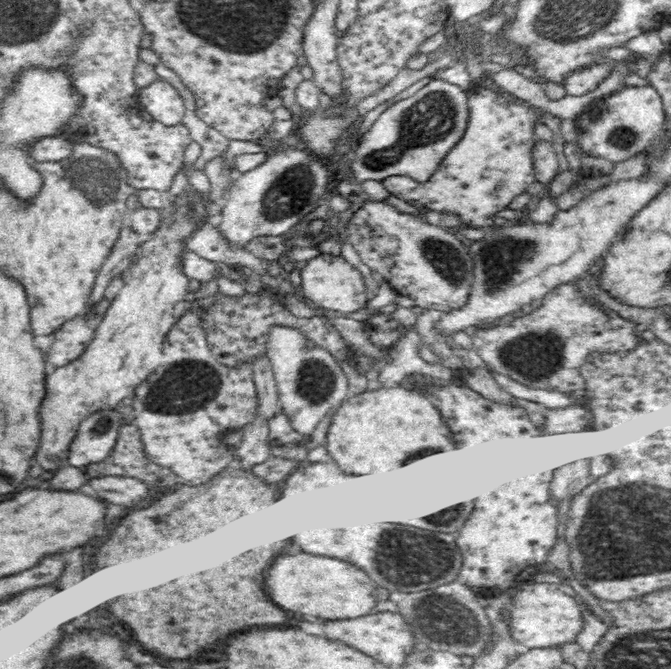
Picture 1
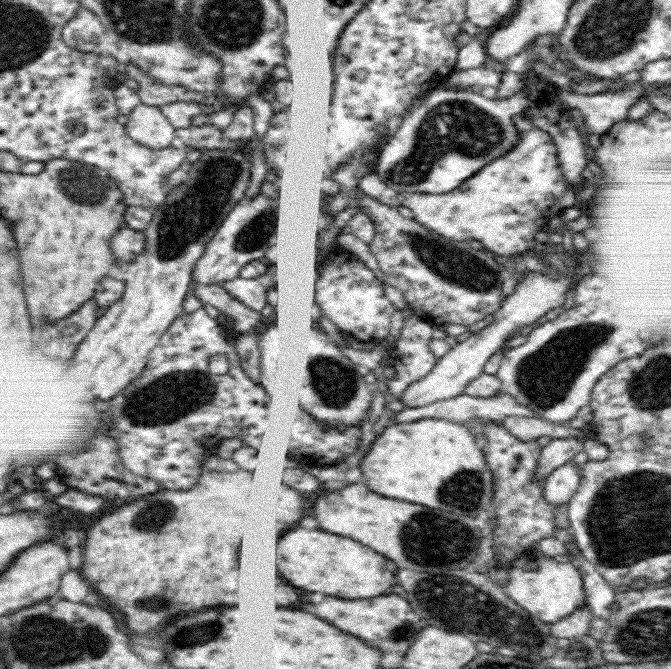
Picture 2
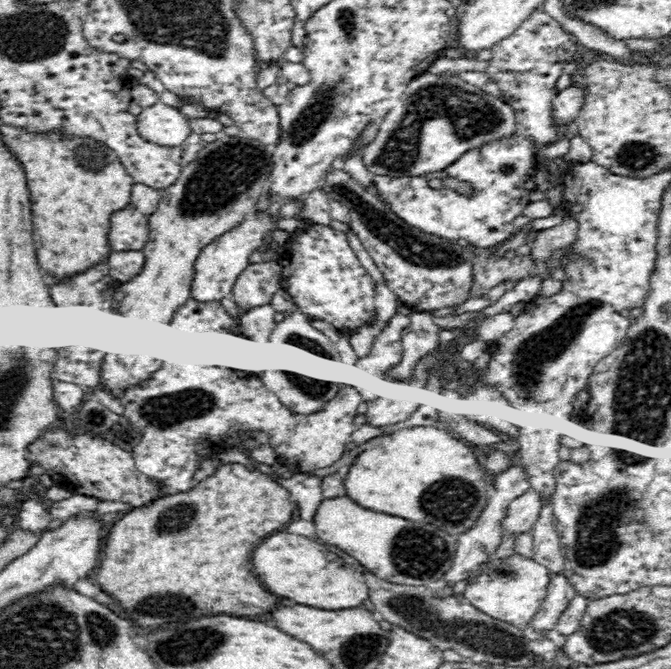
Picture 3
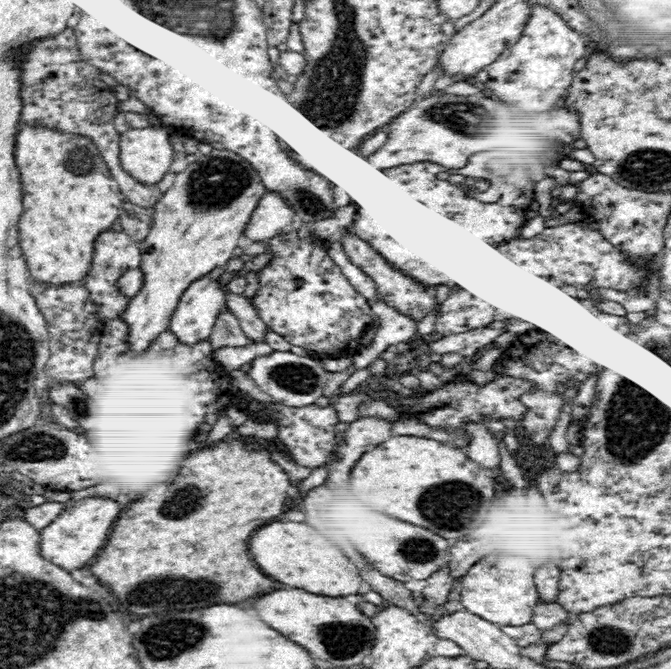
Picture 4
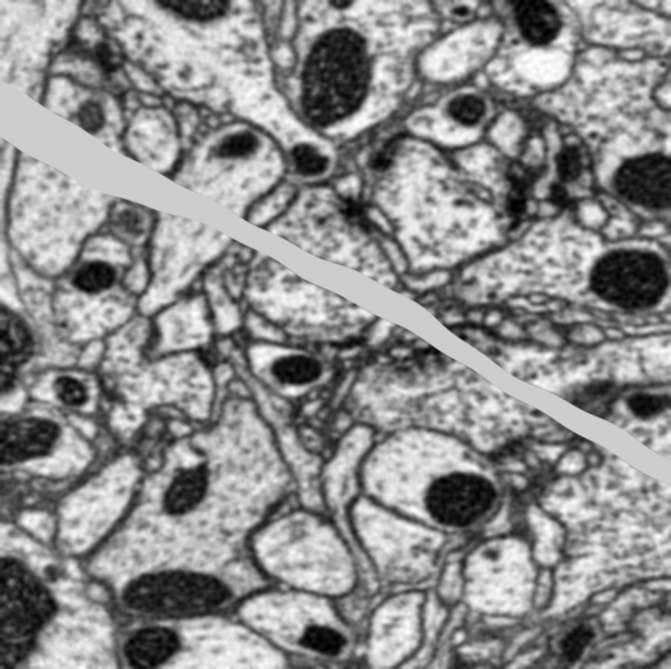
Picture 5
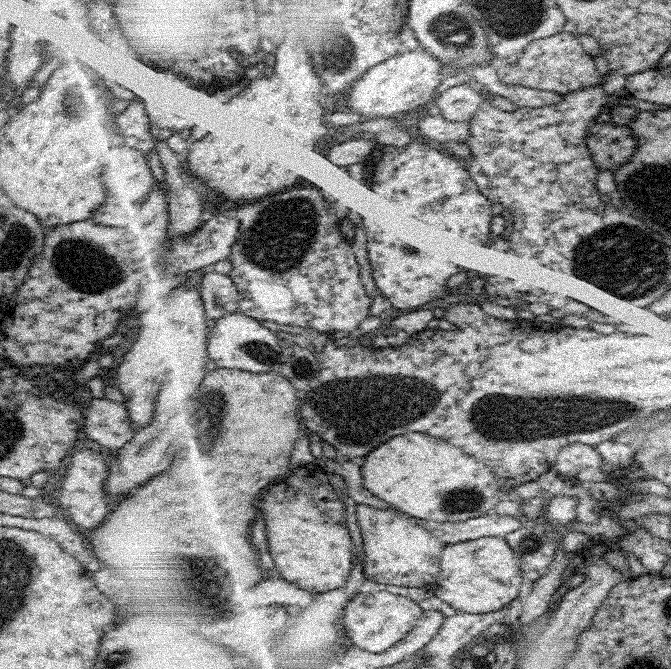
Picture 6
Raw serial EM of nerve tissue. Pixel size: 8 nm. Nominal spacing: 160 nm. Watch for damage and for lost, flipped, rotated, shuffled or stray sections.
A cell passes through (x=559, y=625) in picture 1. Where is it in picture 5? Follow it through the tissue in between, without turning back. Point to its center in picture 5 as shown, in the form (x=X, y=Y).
(x=501, y=576)

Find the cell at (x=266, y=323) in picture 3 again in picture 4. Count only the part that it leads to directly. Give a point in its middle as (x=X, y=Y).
(x=227, y=333)

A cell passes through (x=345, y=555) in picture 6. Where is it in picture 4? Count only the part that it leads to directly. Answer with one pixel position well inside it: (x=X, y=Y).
(x=292, y=552)

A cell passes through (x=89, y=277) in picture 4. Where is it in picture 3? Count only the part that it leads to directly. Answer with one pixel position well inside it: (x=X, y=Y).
(x=129, y=228)

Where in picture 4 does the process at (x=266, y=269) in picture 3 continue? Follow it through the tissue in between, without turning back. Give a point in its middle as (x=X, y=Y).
(x=252, y=327)

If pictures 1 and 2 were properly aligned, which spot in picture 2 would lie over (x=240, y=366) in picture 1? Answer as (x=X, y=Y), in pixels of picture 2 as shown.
(x=235, y=381)

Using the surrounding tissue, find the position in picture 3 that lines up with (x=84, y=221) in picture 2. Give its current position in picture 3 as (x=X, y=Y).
(x=95, y=203)

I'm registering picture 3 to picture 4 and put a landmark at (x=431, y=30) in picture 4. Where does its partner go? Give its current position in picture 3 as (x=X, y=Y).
(x=430, y=16)

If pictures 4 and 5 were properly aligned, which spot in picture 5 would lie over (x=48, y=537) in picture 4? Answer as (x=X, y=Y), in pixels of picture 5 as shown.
(x=47, y=541)

